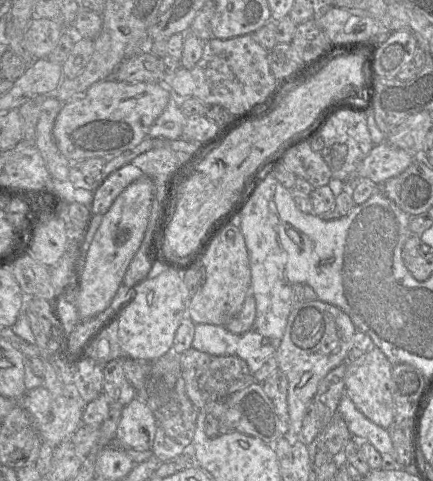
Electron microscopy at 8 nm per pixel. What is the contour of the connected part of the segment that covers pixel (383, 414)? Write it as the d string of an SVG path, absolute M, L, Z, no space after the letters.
M376 346L354 362L346 363L346 394L370 421L382 428L388 429L394 420L394 399L391 393L391 372L393 365Z

